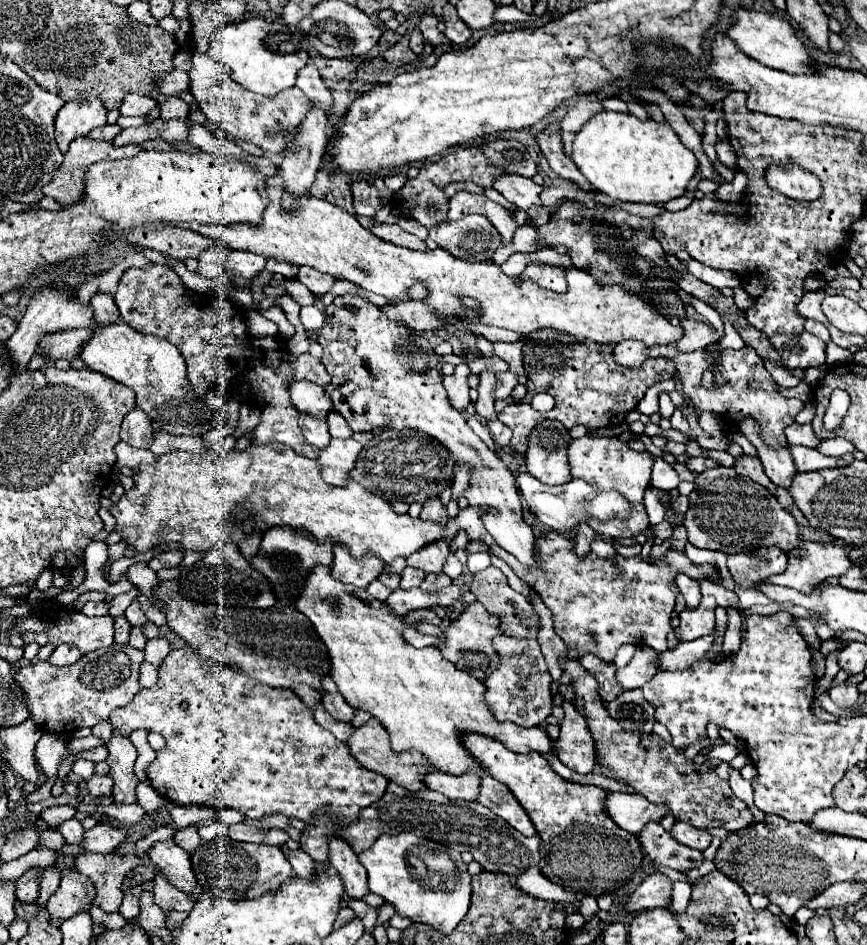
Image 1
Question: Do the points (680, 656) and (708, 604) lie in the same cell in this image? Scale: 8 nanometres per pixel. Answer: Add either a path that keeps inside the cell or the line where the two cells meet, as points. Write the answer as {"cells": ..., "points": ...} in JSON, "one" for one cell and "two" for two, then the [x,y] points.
{"cells":"two","points":[[679,643],[683,643],[683,641],[692,641],[698,639],[699,637],[710,635],[715,630]]}

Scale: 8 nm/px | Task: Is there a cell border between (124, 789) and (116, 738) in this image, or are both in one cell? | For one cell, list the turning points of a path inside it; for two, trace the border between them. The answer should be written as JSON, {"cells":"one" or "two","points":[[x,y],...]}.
{"cells":"one","points":[[123,764]]}

